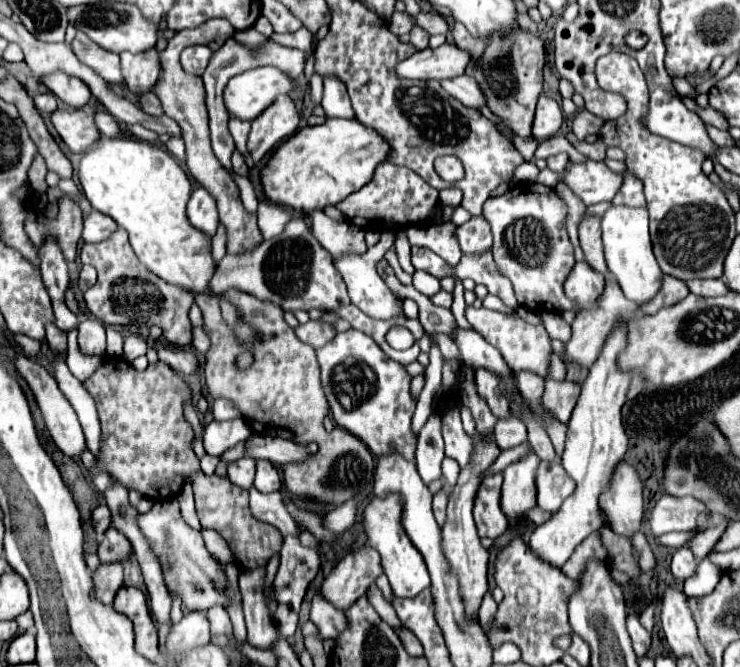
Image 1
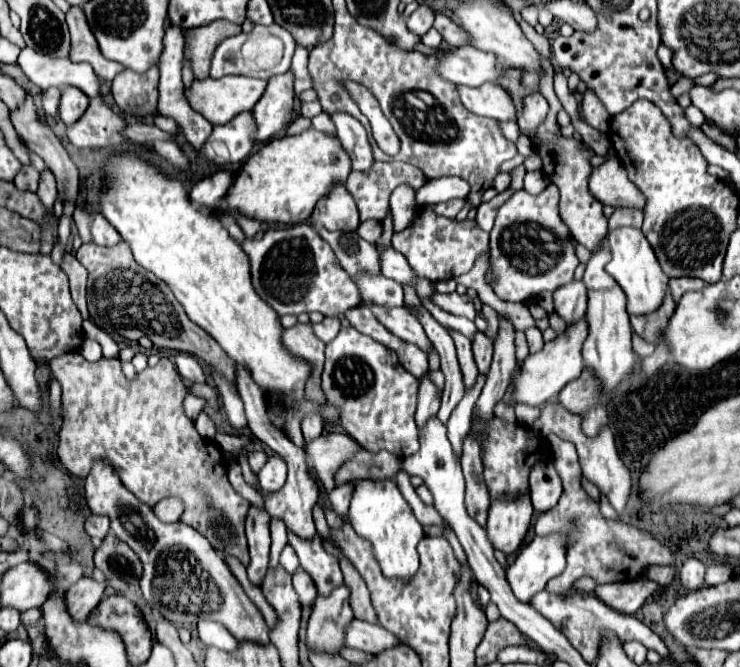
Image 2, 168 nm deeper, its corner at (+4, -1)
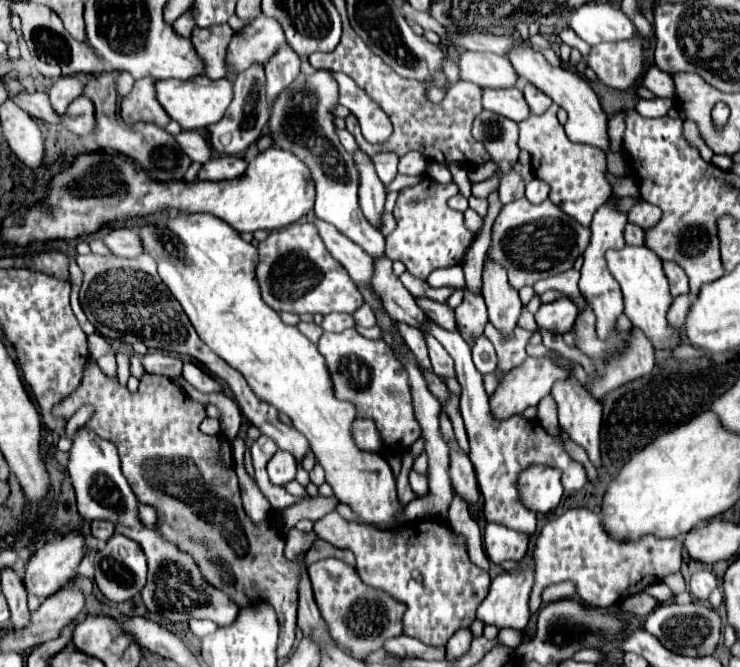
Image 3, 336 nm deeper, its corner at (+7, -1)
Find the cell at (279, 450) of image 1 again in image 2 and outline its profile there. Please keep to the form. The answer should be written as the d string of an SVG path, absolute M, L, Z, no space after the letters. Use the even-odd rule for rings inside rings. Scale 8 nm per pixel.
M327 432L325 436L315 438L313 442L305 444L305 458L307 458L307 468L313 468L327 488L331 492L335 488L333 482L333 472L343 464L343 460L349 460L357 450L359 444L351 440L345 432Z

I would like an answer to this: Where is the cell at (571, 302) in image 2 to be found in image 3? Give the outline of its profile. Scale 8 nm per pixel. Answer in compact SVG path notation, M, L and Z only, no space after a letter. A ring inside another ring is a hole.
M562 298L540 306L540 310L536 312L536 324L538 330L564 334L574 326L576 316L578 316L578 308L574 306L574 302Z

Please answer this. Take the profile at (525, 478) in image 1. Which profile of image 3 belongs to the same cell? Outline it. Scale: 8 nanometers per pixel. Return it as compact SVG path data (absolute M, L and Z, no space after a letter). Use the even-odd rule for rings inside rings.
M488 524L484 532L484 550L494 564L502 564L504 560L520 562L528 552L528 536L500 524Z

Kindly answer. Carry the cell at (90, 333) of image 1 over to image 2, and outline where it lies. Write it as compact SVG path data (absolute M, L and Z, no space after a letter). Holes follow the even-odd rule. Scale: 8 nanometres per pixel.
M85 338L85 340L83 340L83 344L81 344L81 348L79 348L79 354L81 354L85 360L89 360L89 362L95 362L95 360L99 360L99 358L103 356L99 344L97 344L95 340L91 340L91 338Z

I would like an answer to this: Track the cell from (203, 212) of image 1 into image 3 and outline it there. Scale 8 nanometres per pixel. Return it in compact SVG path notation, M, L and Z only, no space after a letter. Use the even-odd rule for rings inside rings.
M218 156L202 166L198 180L232 180L242 176L246 160L240 156Z

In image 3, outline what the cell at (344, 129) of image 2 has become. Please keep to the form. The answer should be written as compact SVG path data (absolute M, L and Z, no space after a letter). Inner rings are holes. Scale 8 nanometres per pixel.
M358 150L354 154L358 172L360 172L360 208L366 216L366 220L374 226L374 228L382 228L382 214L384 214L384 200L386 200L386 192L384 186L372 166L372 160Z

